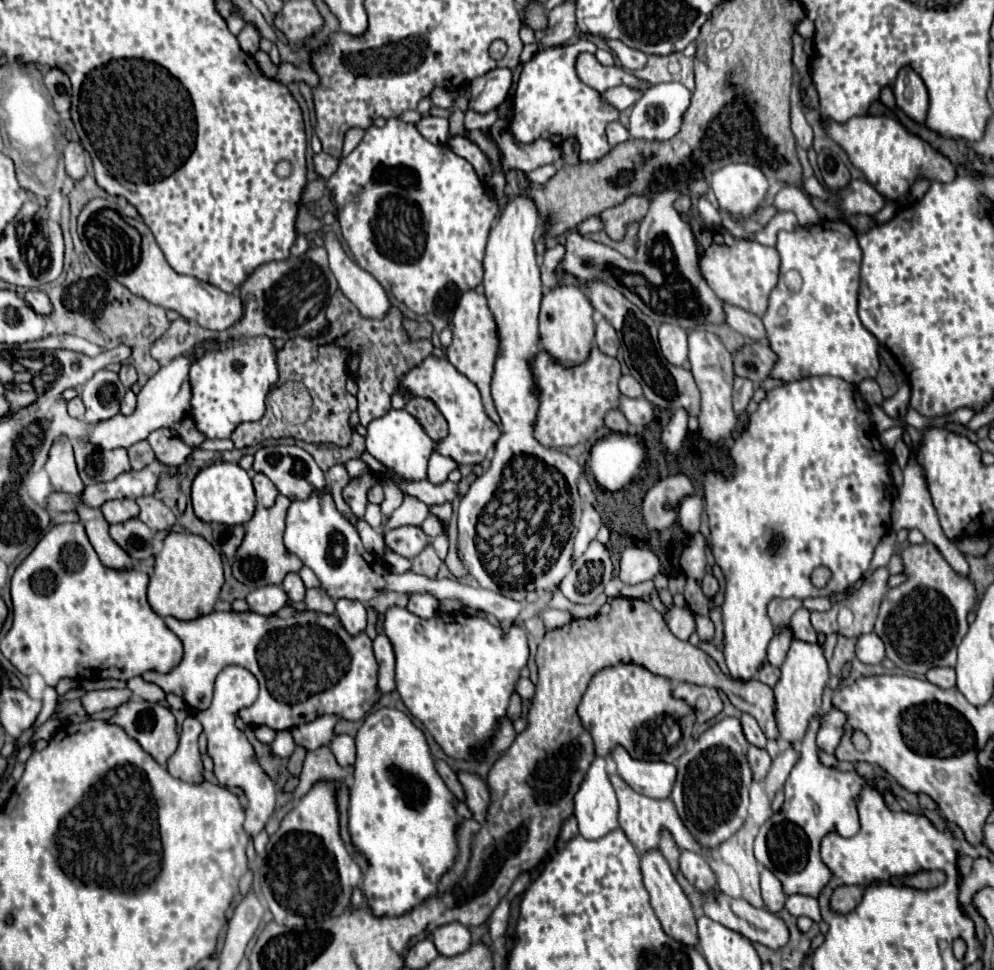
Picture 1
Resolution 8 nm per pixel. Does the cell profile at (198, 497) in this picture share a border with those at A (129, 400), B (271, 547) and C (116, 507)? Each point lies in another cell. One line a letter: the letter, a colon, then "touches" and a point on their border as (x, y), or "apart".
A: apart
B: touches (251, 516)
C: apart

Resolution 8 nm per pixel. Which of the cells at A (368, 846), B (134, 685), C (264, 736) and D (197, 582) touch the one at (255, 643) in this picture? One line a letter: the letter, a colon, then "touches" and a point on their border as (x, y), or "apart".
A: touches (367, 714)
B: touches (154, 684)
C: touches (267, 727)
D: touches (190, 619)

